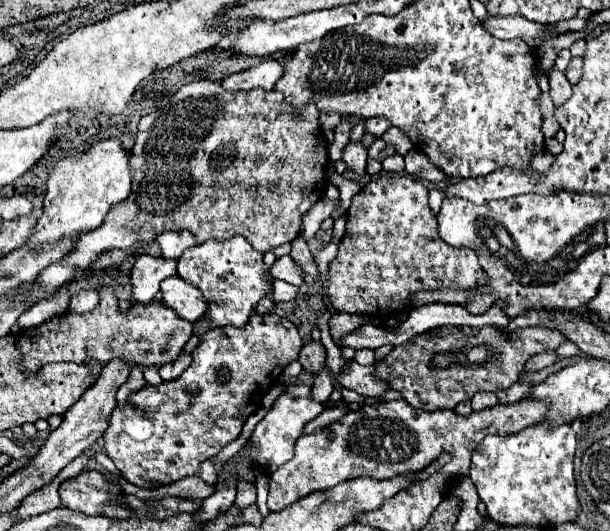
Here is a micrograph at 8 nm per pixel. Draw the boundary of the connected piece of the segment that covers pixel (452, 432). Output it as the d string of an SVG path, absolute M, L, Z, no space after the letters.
M402 398L362 406L356 412L348 412L338 422L332 422L330 426L312 434L302 434L296 440L294 458L270 474L268 508L272 512L284 510L296 500L308 496L310 492L332 488L356 476L384 480L406 472L420 472L444 452L452 454L452 462L448 464L450 476L456 474L464 478L470 470L472 452L484 440L484 436L508 436L520 432L532 424L542 422L544 414L546 402L542 400L496 404L492 408L484 408L468 416L460 416L454 410L416 410Z

